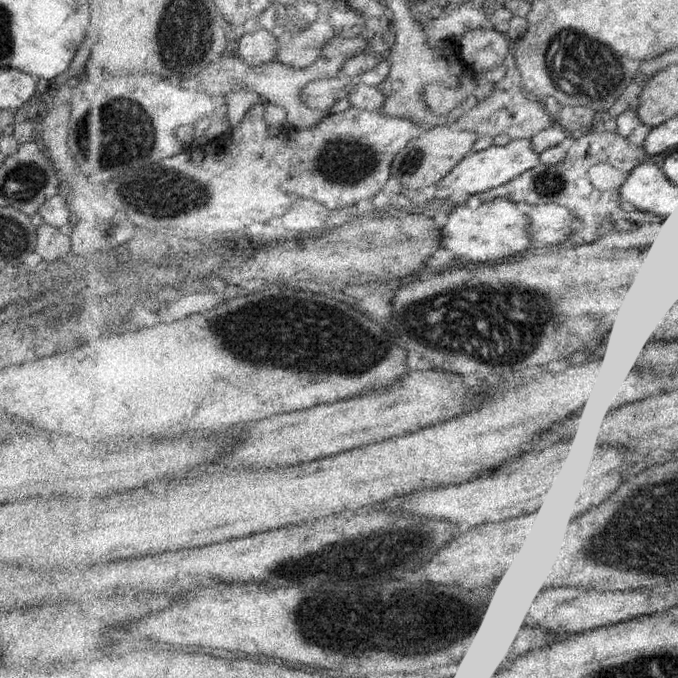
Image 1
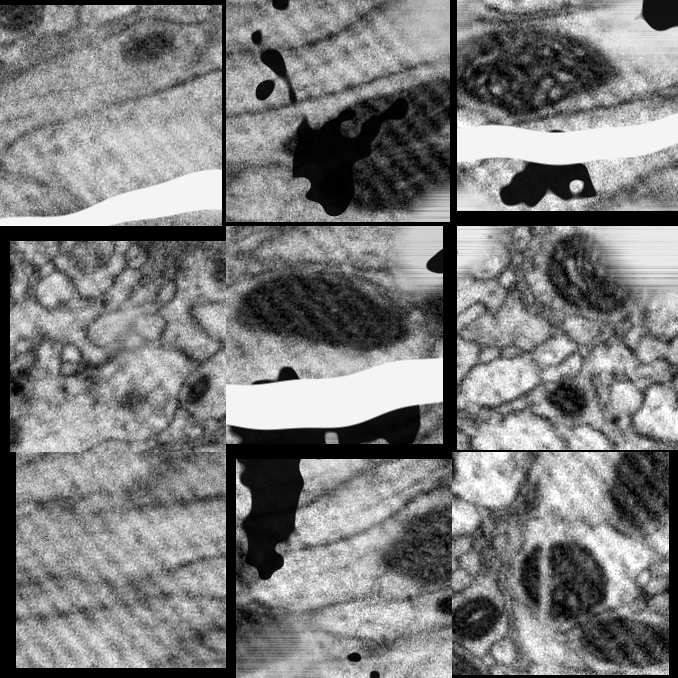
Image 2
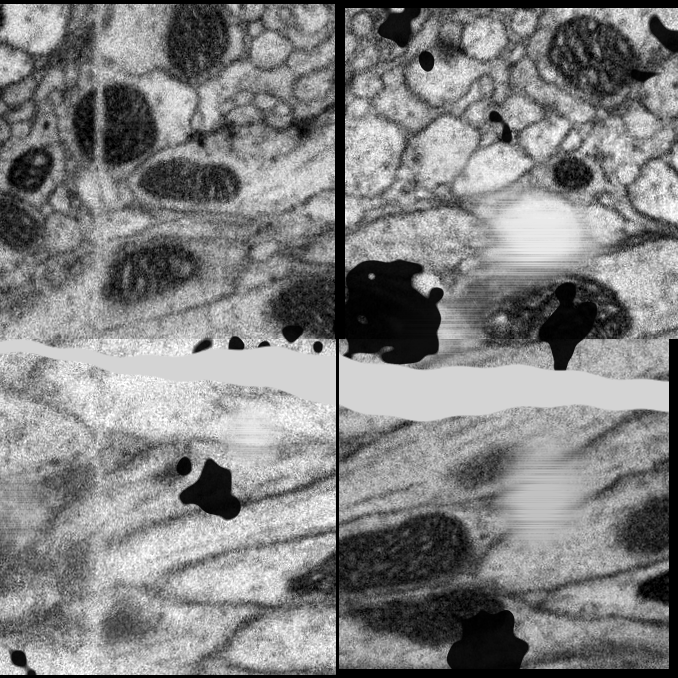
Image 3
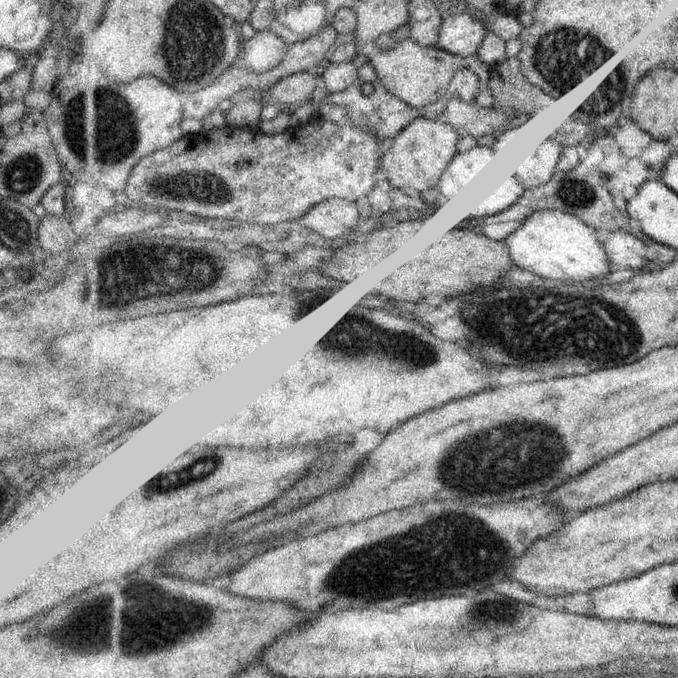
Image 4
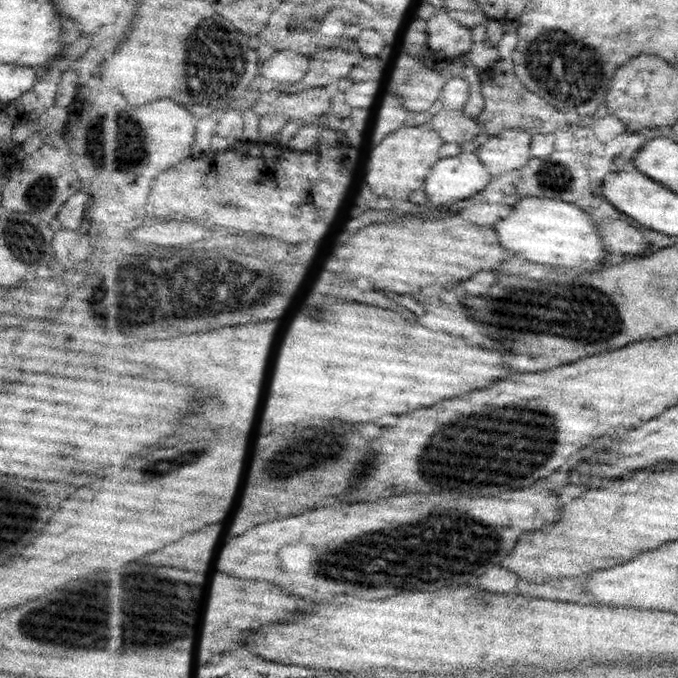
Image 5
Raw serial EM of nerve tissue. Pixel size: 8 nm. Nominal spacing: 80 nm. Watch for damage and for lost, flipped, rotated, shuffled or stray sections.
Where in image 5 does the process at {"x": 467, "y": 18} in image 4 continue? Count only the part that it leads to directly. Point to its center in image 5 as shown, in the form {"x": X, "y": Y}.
{"x": 447, "y": 38}

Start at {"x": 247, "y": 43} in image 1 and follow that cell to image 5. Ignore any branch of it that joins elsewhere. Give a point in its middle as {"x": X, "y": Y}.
{"x": 286, "y": 69}

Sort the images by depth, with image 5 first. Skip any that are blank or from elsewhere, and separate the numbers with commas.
5, 4, 3, 2, 1

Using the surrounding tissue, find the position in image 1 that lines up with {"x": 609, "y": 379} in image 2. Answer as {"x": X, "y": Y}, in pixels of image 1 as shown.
{"x": 592, "y": 160}

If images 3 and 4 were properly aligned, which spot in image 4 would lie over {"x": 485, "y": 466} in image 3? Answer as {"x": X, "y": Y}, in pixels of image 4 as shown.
{"x": 501, "y": 462}

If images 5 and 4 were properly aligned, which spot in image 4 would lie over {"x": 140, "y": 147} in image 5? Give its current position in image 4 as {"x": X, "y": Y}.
{"x": 119, "y": 130}

